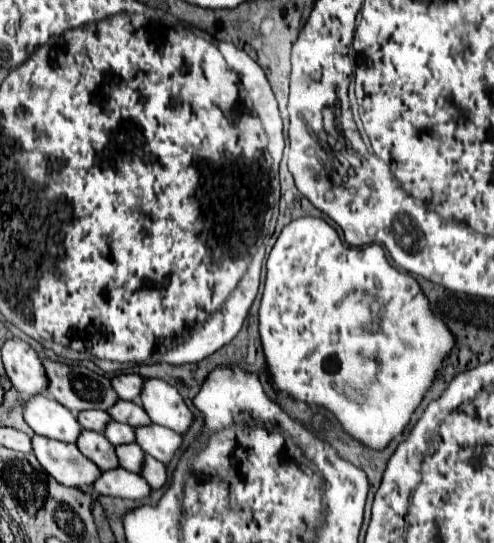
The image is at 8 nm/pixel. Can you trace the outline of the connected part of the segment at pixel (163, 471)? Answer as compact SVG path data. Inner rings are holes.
M147 456L147 468L143 468L141 474L151 484L153 490L163 488L165 482L167 482L167 468L165 468L165 464L161 464L159 460L155 460L151 456Z

